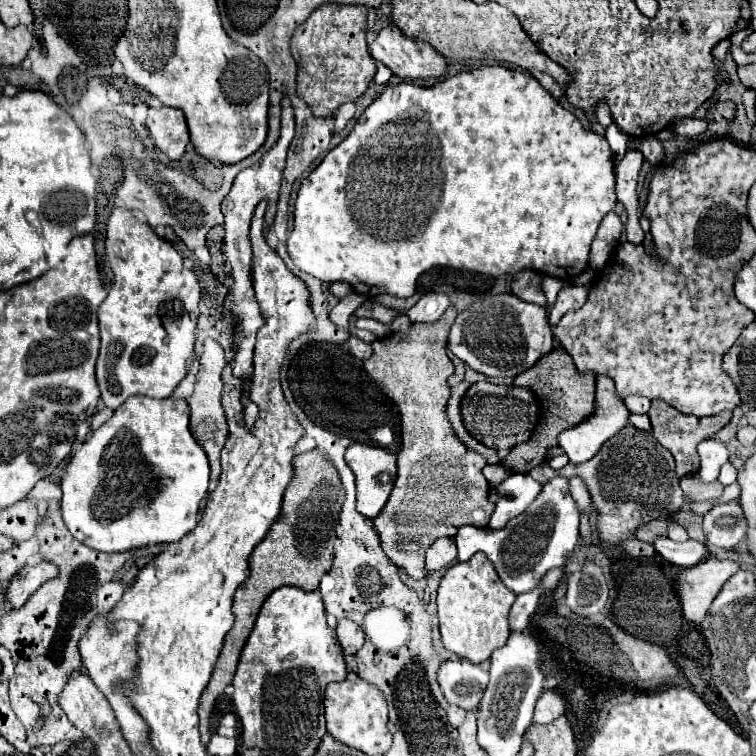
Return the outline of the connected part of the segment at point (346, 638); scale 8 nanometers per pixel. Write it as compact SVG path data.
M340 620L336 626L336 634L338 634L338 640L342 646L362 648L362 644L364 644L362 628L358 628L358 624L354 624L352 620Z

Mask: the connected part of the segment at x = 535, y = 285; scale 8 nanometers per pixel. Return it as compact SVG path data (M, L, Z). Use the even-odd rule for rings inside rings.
M518 272L518 276L514 276L510 290L514 296L518 296L520 300L528 300L528 302L536 302L536 304L546 304L544 292L540 288L540 280L542 276L538 276L538 272Z

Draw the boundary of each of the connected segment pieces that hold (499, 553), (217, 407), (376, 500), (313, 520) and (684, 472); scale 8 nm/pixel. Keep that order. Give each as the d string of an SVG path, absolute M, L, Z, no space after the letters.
M554 478L544 484L534 504L512 518L502 530L486 530L478 526L462 526L456 534L458 560L466 562L476 552L484 552L494 564L500 580L514 594L532 592L540 586L542 576L556 566L564 566L578 544L578 508L568 494L566 478Z
M208 340L204 344L204 352L200 356L200 370L196 374L196 386L194 386L194 394L188 398L188 406L190 406L190 432L196 438L196 442L204 448L208 460L210 460L210 482L212 488L220 478L220 450L228 438L228 426L226 426L226 418L224 418L224 410L220 404L220 392L222 392L222 380L220 380L220 372L226 366L226 358L224 358L224 350L216 340Z
M356 442L346 450L346 462L350 464L352 472L356 474L356 488L358 488L356 510L366 518L376 518L380 514L380 510L386 506L390 492L394 488L394 482L396 482L396 472L398 472L396 454L392 454L380 446Z
M316 448L298 454L294 458L294 478L290 480L284 492L280 518L272 524L266 538L254 548L250 556L250 576L234 594L234 616L236 616L234 628L226 634L224 648L220 652L212 678L200 696L198 714L200 714L200 734L204 744L208 744L210 740L208 728L210 728L212 706L216 698L224 692L224 688L232 682L240 652L252 632L252 626L256 622L256 616L264 600L280 586L300 586L304 590L316 590L320 578L330 570L334 540L336 540L336 524L340 518L344 498L346 494L340 482L340 474L336 466L330 464L330 460L322 450Z
M654 400L652 402L652 408L648 412L650 420L652 420L652 434L656 436L656 440L668 448L676 460L676 476L682 478L682 476L688 476L688 474L696 474L698 468L700 468L700 460L698 460L698 452L696 452L696 446L714 436L720 428L724 428L730 418L732 418L732 412L720 412L716 416L706 416L706 418L694 418L694 416L684 416L682 412L676 412L676 408L670 408L670 404L662 402L662 400Z

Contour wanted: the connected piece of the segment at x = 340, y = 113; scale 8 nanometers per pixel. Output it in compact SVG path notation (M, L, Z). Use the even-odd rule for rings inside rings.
M354 102L342 104L342 106L336 110L336 114L334 114L334 122L336 122L334 132L342 132L342 130L346 128L346 124L348 124L348 122L354 118L354 112L356 112Z

